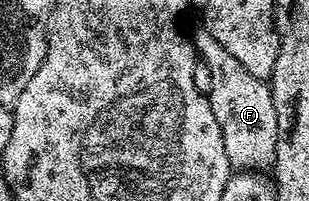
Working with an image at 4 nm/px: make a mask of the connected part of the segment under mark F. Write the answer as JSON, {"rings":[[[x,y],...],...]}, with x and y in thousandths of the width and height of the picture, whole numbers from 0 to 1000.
{"rings":[[[638,134],[628,164],[618,164],[628,249],[641,289],[670,313],[683,348],[683,453],[670,468],[683,552],[696,552],[696,592],[709,612],[709,652],[722,652],[722,731],[735,731],[735,791],[744,826],[767,851],[871,851],[880,846],[883,796],[890,791],[890,711],[896,706],[896,617],[890,612],[890,512],[883,507],[883,463],[861,408],[841,403],[761,274],[744,274],[670,154],[660,134]]]}

